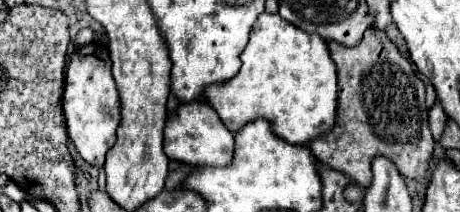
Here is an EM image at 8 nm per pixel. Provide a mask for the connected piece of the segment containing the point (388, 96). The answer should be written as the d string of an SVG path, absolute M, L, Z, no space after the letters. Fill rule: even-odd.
M366 29L356 47L326 41L330 57L338 69L338 121L326 137L310 143L312 153L328 167L346 173L362 187L372 183L370 163L376 155L392 159L406 179L422 179L430 165L434 139L428 129L428 107L424 103L424 83L412 65L400 55L384 31Z

